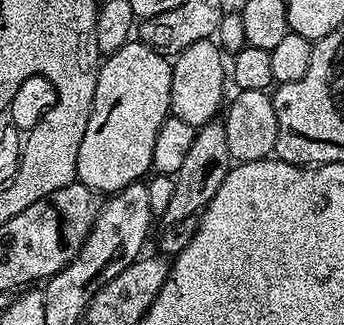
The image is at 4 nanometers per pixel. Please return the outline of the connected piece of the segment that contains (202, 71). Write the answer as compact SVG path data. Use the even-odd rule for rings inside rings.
M212 39L190 43L190 47L186 47L186 51L182 51L174 58L171 66L171 116L182 119L182 123L190 123L197 127L217 120L218 114L221 112L222 106L226 101L226 96L224 97L226 57L219 44Z

